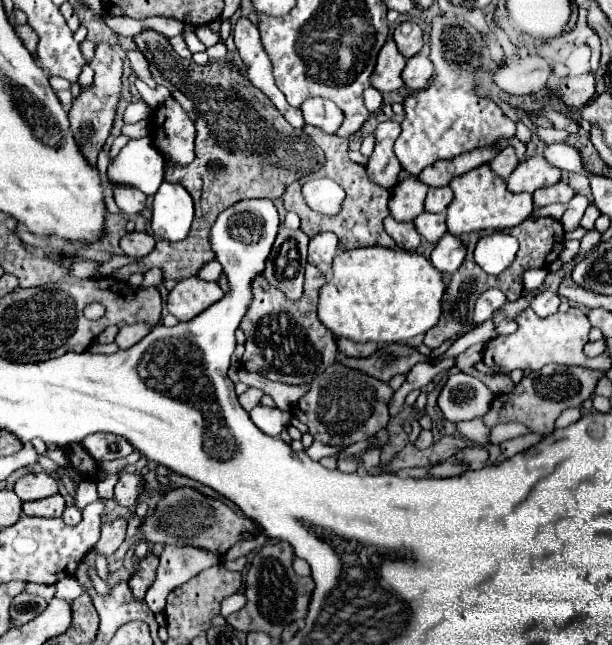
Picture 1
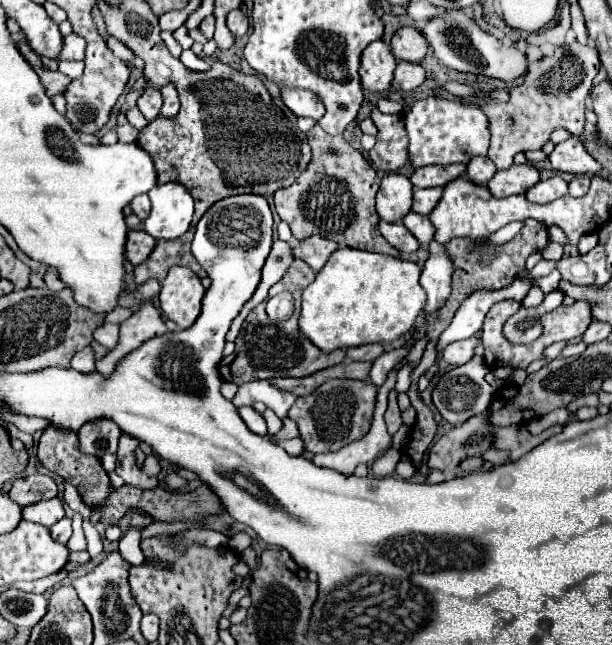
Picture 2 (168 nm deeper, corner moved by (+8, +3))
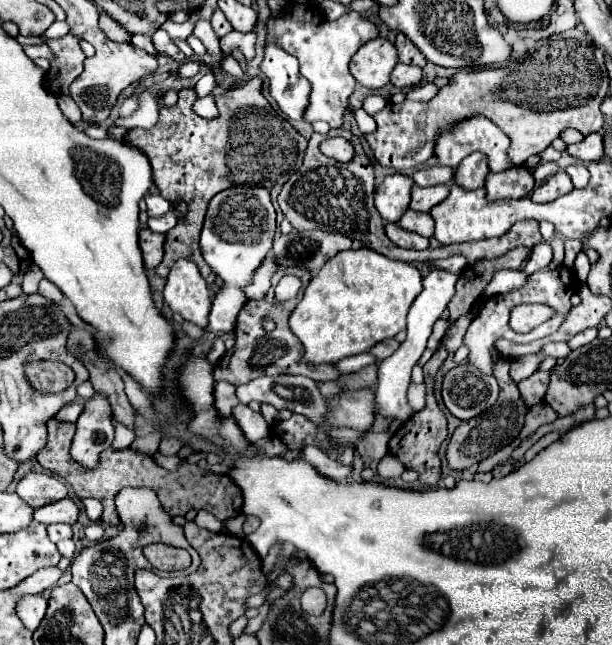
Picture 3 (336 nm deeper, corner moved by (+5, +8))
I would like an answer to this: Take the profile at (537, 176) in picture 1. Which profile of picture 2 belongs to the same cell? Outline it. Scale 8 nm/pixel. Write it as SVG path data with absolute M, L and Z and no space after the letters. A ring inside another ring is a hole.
M532 163L512 165L510 169L496 171L496 175L488 181L488 189L496 199L526 193L532 185L540 181L540 171Z

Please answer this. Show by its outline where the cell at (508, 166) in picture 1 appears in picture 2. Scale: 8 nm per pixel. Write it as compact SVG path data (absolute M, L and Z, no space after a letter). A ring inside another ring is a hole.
M472 157L472 161L466 165L466 177L476 185L486 185L494 173L496 165L492 165L488 157Z

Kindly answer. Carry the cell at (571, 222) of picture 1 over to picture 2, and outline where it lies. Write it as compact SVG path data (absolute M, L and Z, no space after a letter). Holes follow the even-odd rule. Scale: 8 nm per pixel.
M576 175L572 181L570 181L570 195L572 197L580 197L588 191L588 185L590 185L590 177L586 175Z

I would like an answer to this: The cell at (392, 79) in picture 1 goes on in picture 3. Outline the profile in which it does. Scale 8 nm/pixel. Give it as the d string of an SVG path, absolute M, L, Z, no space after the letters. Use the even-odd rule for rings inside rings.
M387 38L365 42L351 60L351 74L365 88L383 88L389 84L391 70L397 64L397 50Z

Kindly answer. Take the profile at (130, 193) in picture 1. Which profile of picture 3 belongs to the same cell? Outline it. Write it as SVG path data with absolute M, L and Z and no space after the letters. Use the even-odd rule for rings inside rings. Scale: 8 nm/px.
M147 194L145 196L145 204L147 204L147 214L149 216L163 216L169 210L169 202L163 196L155 196L155 194Z

